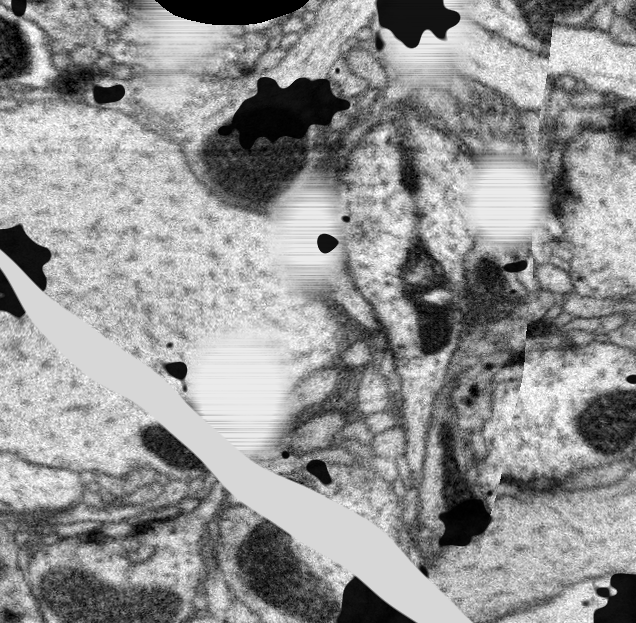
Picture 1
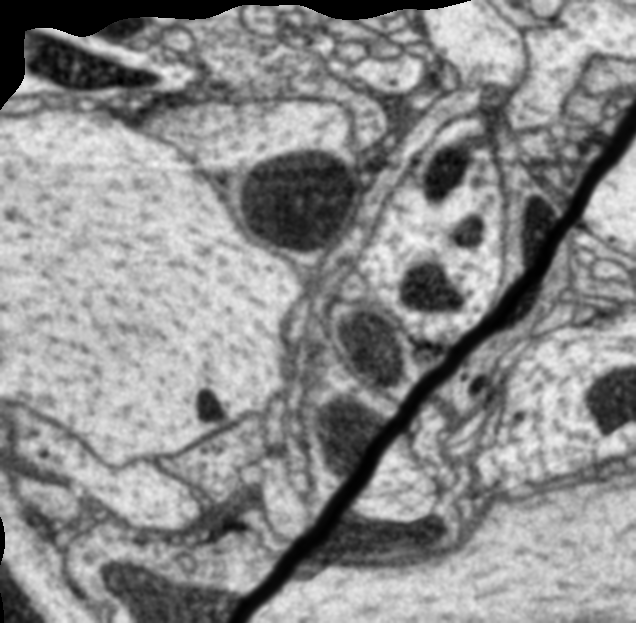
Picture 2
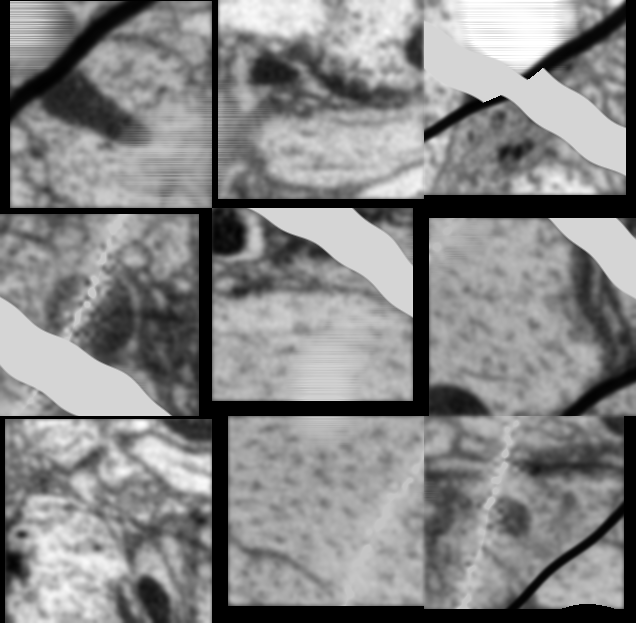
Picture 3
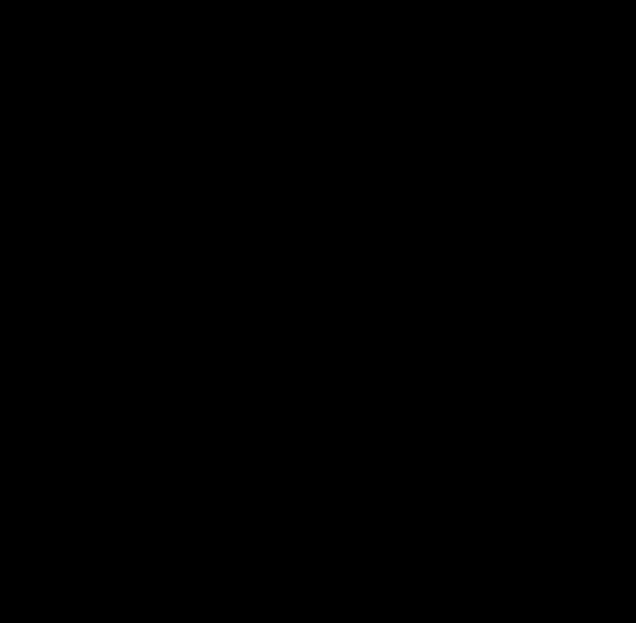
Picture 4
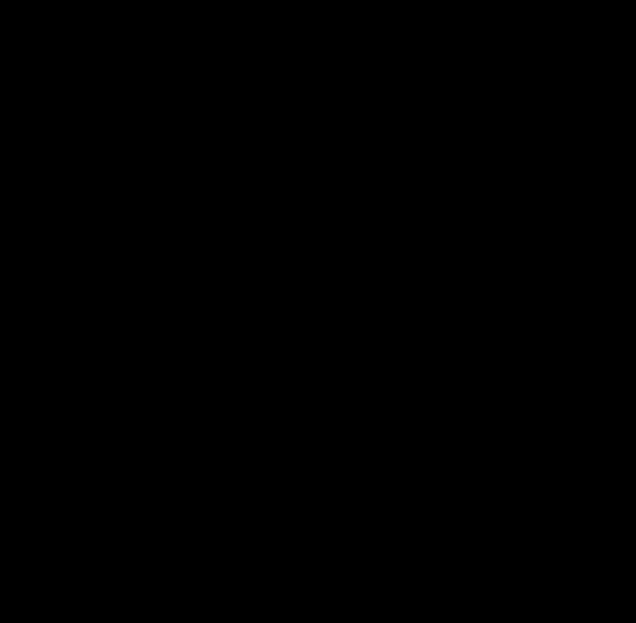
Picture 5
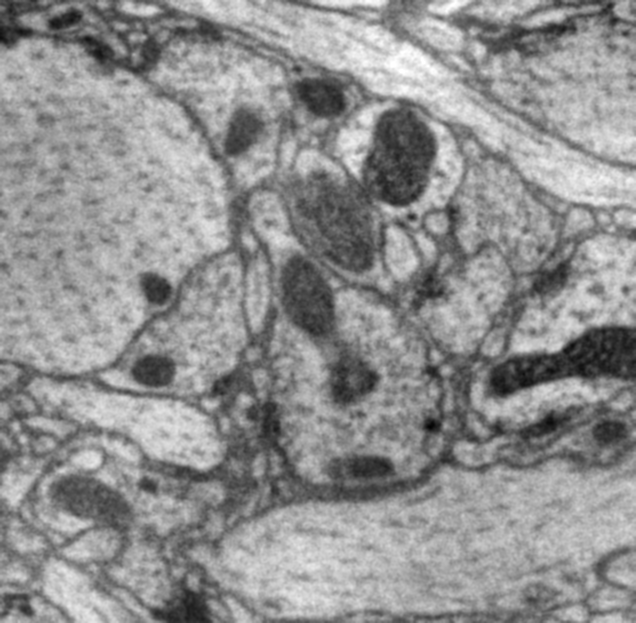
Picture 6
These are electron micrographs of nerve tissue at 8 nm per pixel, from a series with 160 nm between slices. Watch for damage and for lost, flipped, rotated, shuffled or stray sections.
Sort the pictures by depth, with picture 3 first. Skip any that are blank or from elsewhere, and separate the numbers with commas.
3, 1, 2, 6

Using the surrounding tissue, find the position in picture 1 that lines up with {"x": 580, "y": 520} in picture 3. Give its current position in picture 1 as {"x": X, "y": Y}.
{"x": 150, "y": 586}

